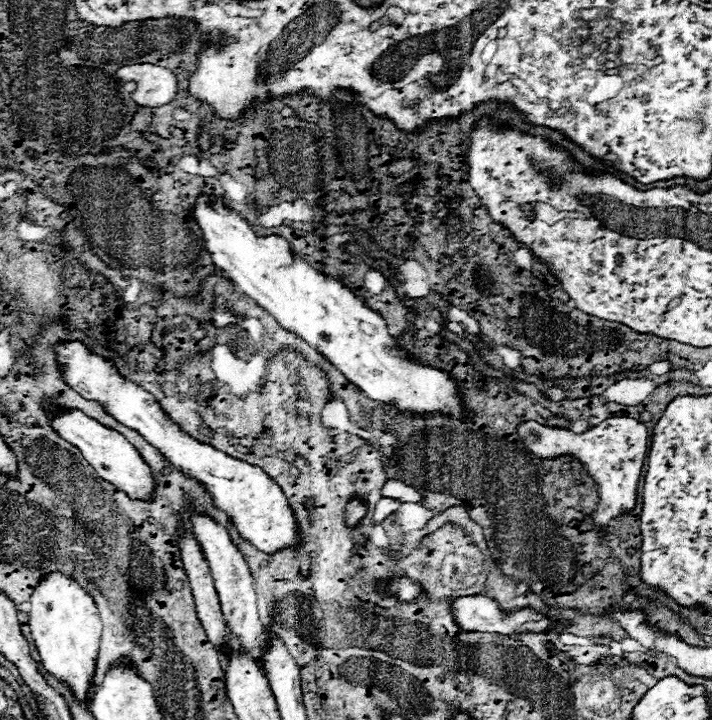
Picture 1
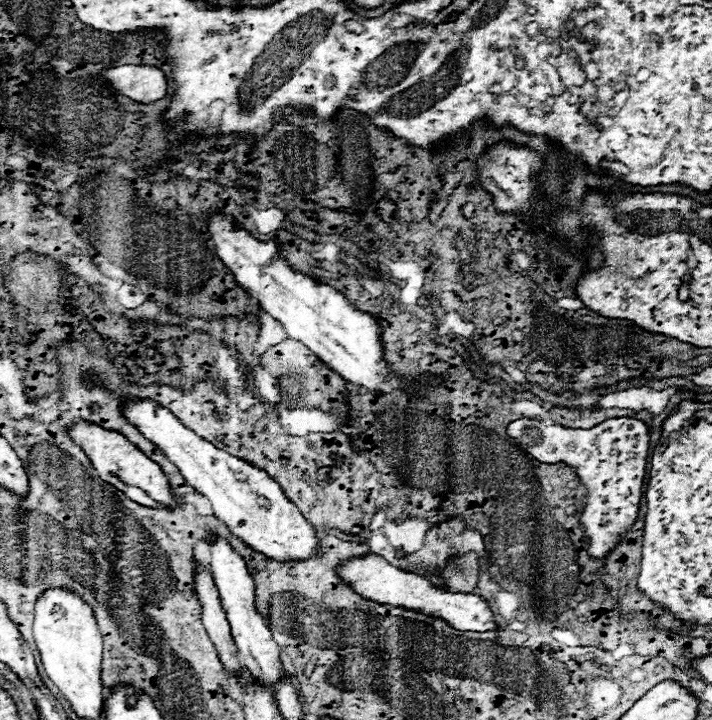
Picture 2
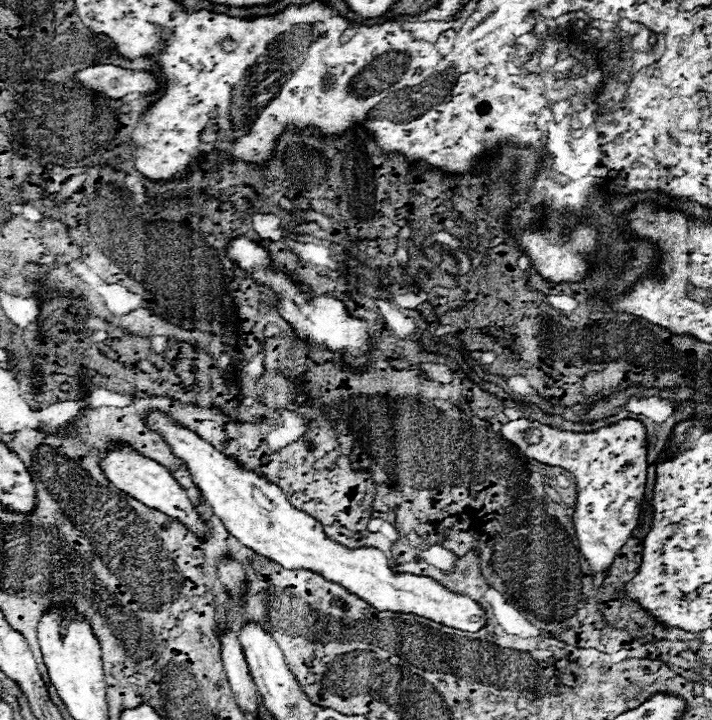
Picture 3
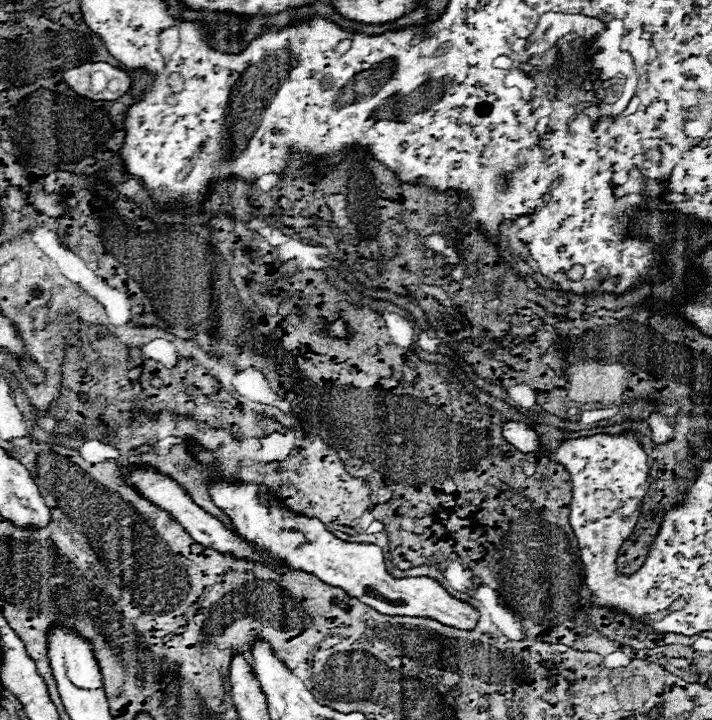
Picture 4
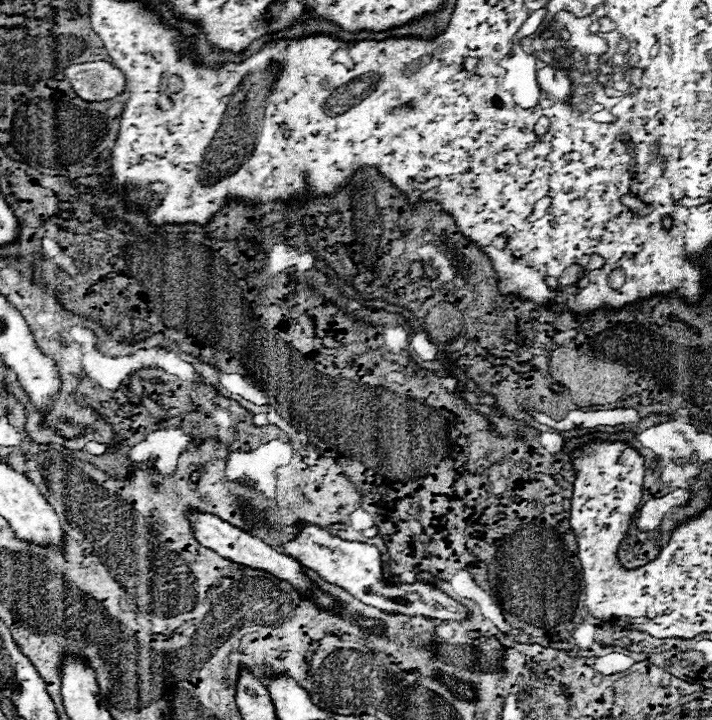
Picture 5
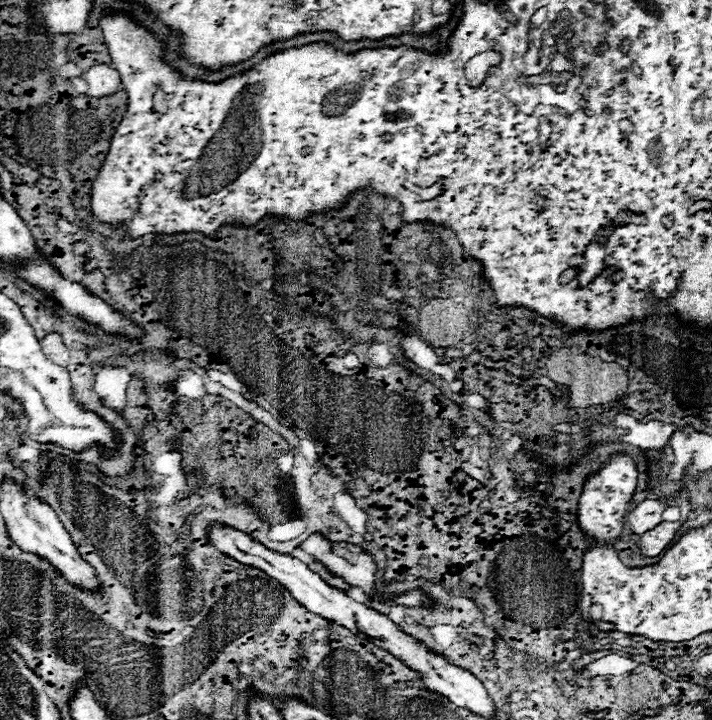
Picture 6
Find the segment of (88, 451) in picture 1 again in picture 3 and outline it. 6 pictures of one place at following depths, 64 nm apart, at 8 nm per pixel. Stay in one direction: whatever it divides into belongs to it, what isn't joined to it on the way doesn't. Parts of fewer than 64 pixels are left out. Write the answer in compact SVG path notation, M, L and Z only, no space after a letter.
M120 444L116 448L106 450L106 456L100 458L100 468L104 472L104 476L122 492L130 494L132 498L136 498L138 502L156 508L168 516L176 516L182 524L186 524L188 528L192 528L194 534L204 534L208 528L206 524L202 524L198 520L198 514L194 510L194 506L190 504L190 500L186 498L186 492L178 486L178 482L168 474L168 470L164 466L160 466L158 462L144 458L142 454L138 454L136 450L132 450L128 444Z

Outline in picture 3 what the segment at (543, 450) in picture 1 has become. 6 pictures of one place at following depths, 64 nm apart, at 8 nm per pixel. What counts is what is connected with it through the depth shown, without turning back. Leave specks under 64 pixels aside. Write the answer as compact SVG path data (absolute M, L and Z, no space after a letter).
M520 418L504 424L502 436L516 444L528 458L550 466L562 466L574 474L578 486L574 524L580 552L594 574L604 572L612 564L616 550L626 544L628 532L640 518L648 468L648 440L644 424L640 420L624 418L594 432L566 432L536 420Z

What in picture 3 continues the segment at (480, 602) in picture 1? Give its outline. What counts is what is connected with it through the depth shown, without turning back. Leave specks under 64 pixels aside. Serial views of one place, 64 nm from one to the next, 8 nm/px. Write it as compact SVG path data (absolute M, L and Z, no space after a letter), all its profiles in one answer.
M150 412L146 416L146 426L158 432L174 456L186 464L192 482L202 490L204 498L212 506L212 512L224 522L226 530L256 554L274 560L288 570L306 568L320 572L324 578L344 586L348 592L360 596L380 610L412 612L464 632L478 632L486 626L486 612L476 600L454 594L428 576L392 572L386 556L378 548L370 546L348 550L328 540L322 532L322 526L306 512L296 510L280 486L266 480L266 476L258 476L248 468L240 468L232 458L220 454L212 444L188 428L176 424L164 412Z

